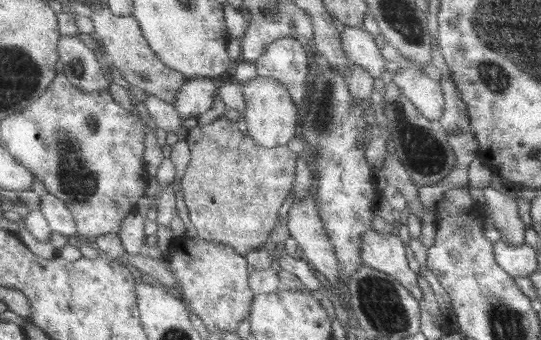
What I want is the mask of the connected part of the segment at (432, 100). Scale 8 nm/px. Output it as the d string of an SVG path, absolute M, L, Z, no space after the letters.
M410 66L399 68L392 73L391 82L426 119L436 122L442 116L443 97L438 81Z

